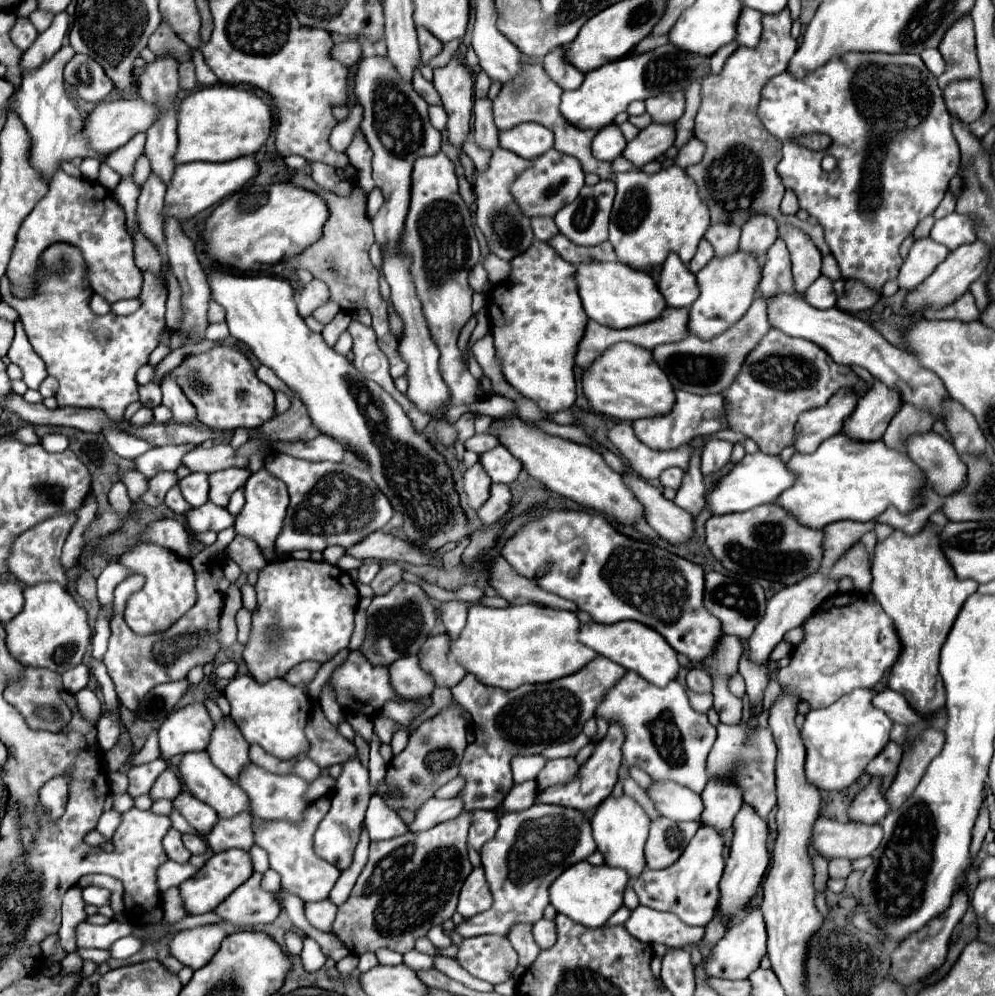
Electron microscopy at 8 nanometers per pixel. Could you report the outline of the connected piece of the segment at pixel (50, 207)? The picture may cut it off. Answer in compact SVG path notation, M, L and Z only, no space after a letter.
M63 170L55 174L49 192L23 220L17 232L17 242L7 268L7 276L15 284L17 296L27 296L33 292L31 276L37 270L39 254L51 242L69 242L83 252L91 288L109 304L123 298L137 298L141 294L143 272L133 262L133 242L125 228L123 210L119 210L113 192L103 188L99 182L89 182L83 178L77 180L73 176L67 176Z

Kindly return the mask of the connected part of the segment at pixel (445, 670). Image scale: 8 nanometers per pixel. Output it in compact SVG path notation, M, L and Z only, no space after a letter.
M447 634L429 636L427 642L419 650L419 662L421 662L423 670L427 670L435 678L435 684L439 684L439 686L453 688L467 674L465 668L459 666L451 658Z

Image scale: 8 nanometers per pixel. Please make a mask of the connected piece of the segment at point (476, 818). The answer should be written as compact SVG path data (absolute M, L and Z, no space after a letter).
M473 810L471 816L471 826L469 826L469 844L479 850L479 846L483 846L483 842L491 840L495 836L499 822L495 812L491 810Z

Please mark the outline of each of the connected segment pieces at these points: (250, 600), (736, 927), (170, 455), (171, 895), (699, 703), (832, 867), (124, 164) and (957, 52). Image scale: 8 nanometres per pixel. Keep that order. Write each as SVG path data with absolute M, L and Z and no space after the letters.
M245 582L243 588L241 588L241 594L243 594L243 606L249 608L249 610L255 610L255 604L257 604L257 600L255 600L255 588L249 582Z
M751 908L749 912L743 914L741 920L735 920L725 936L719 940L719 944L713 948L711 956L707 958L707 974L717 976L717 978L729 978L729 980L741 980L749 978L751 972L755 972L761 964L761 960L767 954L767 930L765 930L765 920L761 914L761 908Z
M179 444L179 446L161 446L151 448L143 456L135 458L137 470L145 474L147 478L153 478L159 470L177 470L181 466L181 460L187 452L195 450L197 444Z
M171 888L171 890L163 892L161 898L163 898L163 912L165 912L163 918L167 922L175 922L175 920L187 916L183 906L181 906L181 898L179 898L179 890L177 888Z
M687 690L687 696L689 696L689 702L691 702L691 706L693 706L697 712L701 712L701 714L707 714L707 712L711 710L711 706L713 706L713 696L691 694L689 690Z
M835 858L829 860L829 876L831 878L847 878L851 872L851 860L849 858Z
M139 132L125 146L121 146L113 154L109 154L109 158L105 158L105 164L111 166L115 172L119 172L125 178L125 176L133 174L135 160L143 152L143 148L145 148L145 134Z
M963 16L947 34L943 36L943 42L939 44L939 52L947 64L945 72L937 78L939 86L945 88L951 82L977 78L979 76L979 64L975 54L975 34L973 34L973 22L969 16Z

